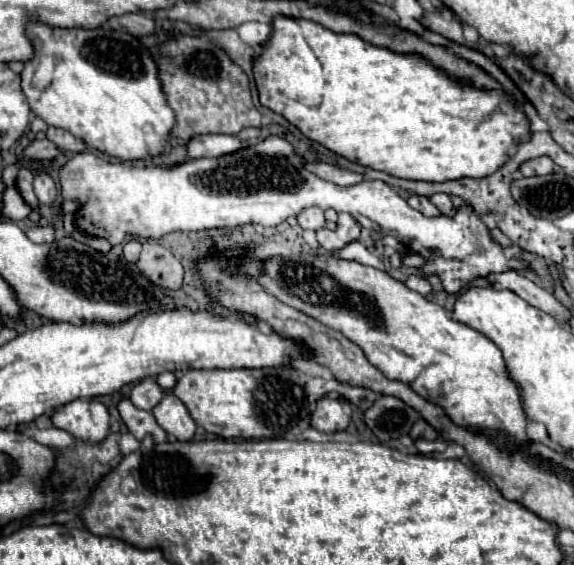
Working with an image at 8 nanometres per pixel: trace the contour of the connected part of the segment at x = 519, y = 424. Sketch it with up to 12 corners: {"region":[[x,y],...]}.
{"region":[[264,264],[280,302],[456,426],[530,444],[500,348],[372,266]]}

